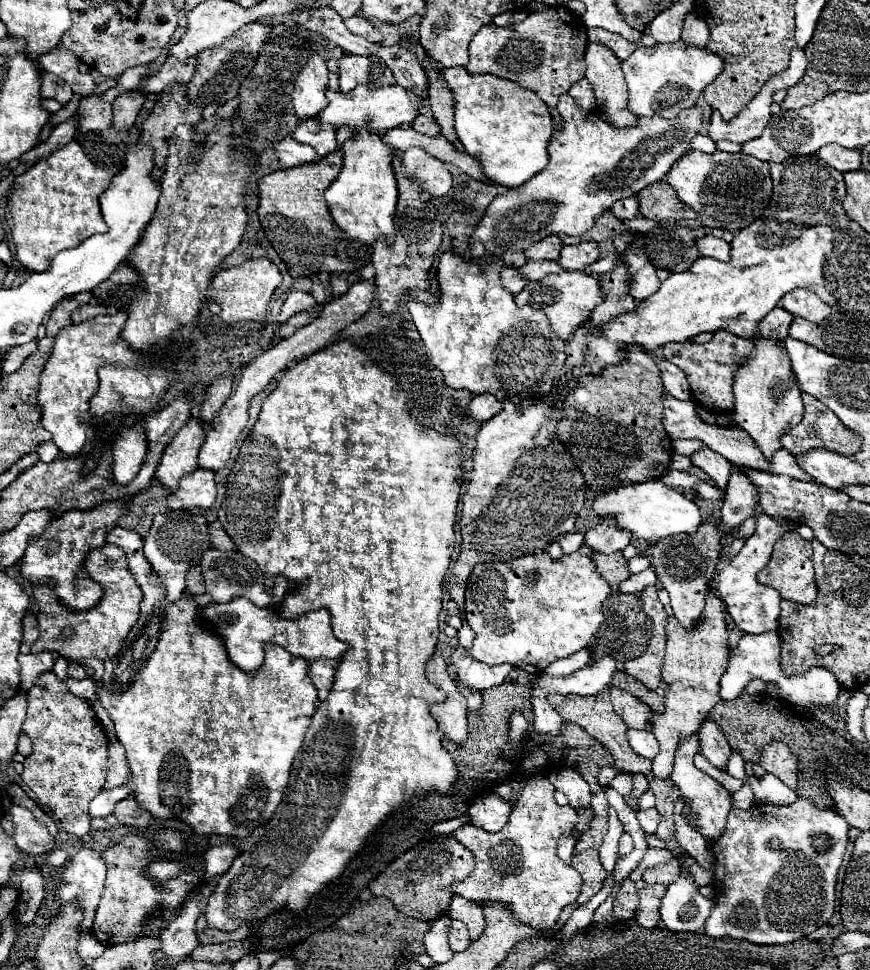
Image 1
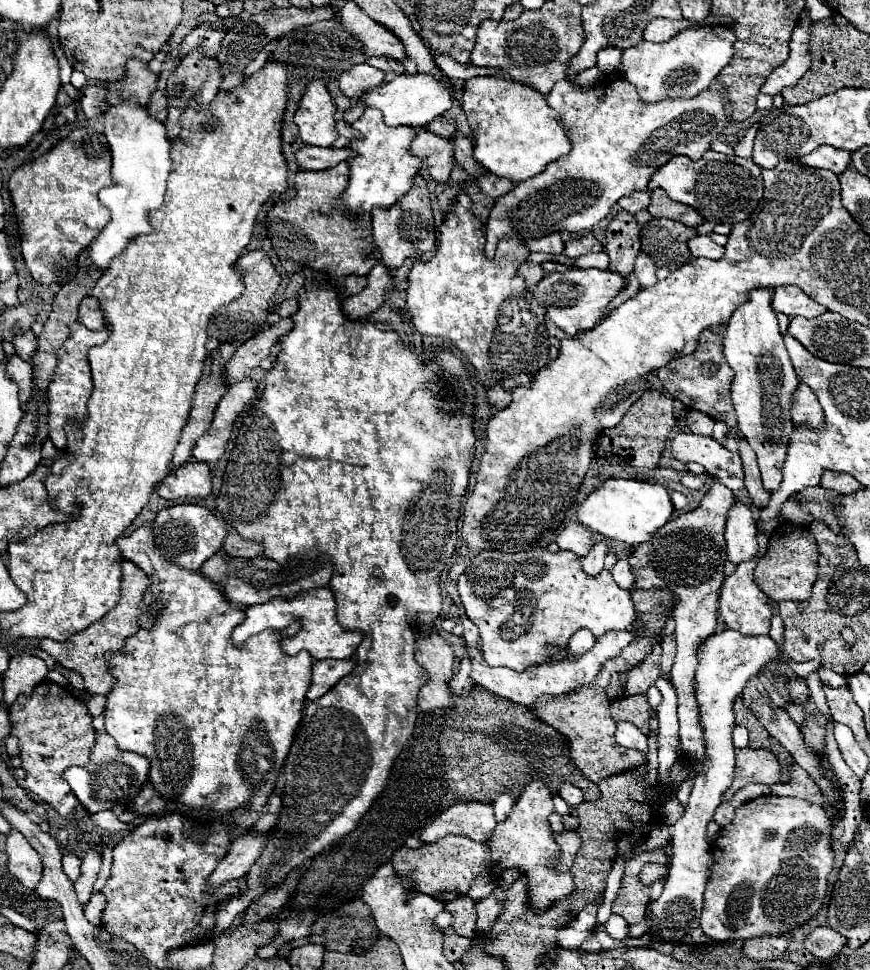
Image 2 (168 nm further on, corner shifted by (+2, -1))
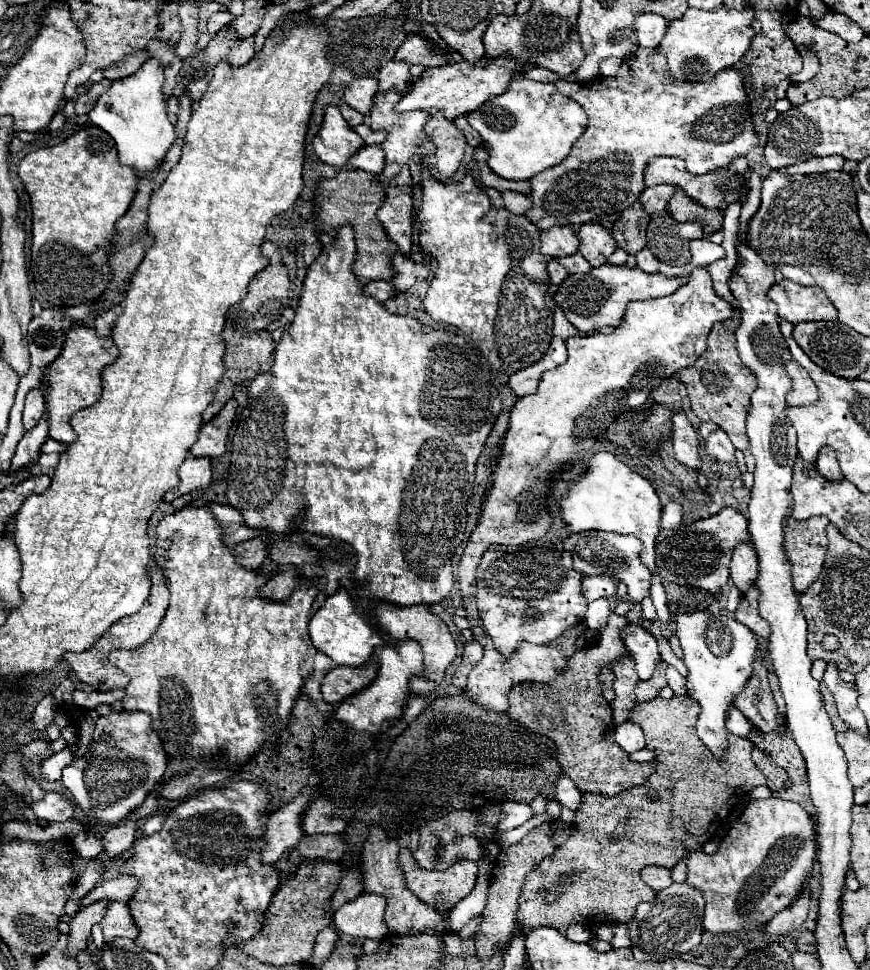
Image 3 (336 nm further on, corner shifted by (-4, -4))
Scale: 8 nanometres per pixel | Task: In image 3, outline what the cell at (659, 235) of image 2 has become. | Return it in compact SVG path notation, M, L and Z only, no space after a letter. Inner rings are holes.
M661 215L649 221L647 247L649 251L667 265L689 263L689 243L701 239L703 231L697 223L679 223L671 215Z

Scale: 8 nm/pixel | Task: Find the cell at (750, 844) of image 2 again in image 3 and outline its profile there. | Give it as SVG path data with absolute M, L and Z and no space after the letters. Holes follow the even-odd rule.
M769 797L753 799L739 821L727 831L713 855L693 853L687 863L687 883L701 889L705 897L703 927L711 933L753 931L767 925L779 911L787 909L803 893L807 879L813 877L817 865L817 833L811 815L793 801Z

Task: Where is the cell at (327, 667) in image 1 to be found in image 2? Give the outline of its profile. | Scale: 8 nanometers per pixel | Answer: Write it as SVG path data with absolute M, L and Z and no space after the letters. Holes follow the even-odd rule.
M317 660L313 664L313 678L307 690L309 700L321 698L329 692L343 676L347 676L355 668L355 660Z

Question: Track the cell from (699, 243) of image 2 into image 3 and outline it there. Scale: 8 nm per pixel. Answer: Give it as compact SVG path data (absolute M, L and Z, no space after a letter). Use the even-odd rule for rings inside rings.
M709 239L691 241L691 263L682 267L682 276L688 277L695 267L707 267L723 257L725 257L725 249L721 245L715 245Z

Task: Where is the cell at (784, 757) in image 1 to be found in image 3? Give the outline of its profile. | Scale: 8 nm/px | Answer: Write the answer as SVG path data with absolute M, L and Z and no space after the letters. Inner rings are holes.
M655 697L647 703L637 703L631 711L631 721L645 731L647 747L657 751L657 771L641 787L631 787L615 797L599 797L585 793L577 809L577 819L571 829L571 837L561 845L553 857L541 861L527 877L517 911L517 929L531 933L537 927L553 927L565 933L569 925L581 923L587 929L595 929L601 923L631 923L635 907L640 902L653 901L656 891L641 881L639 873L647 865L659 865L673 869L685 855L685 835L695 833L701 839L711 839L723 819L735 808L736 802L757 787L767 785L767 777L755 767L751 759L753 745L749 739L729 735L729 751L725 761L715 761L709 749L699 741L695 733L695 721L699 717L699 705L691 697Z

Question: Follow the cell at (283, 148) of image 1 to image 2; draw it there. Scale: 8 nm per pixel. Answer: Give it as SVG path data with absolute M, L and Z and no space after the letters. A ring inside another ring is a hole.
M305 146L297 150L297 162L303 166L303 170L325 170L333 168L343 160L349 160L355 156L351 148L317 148L317 146Z

